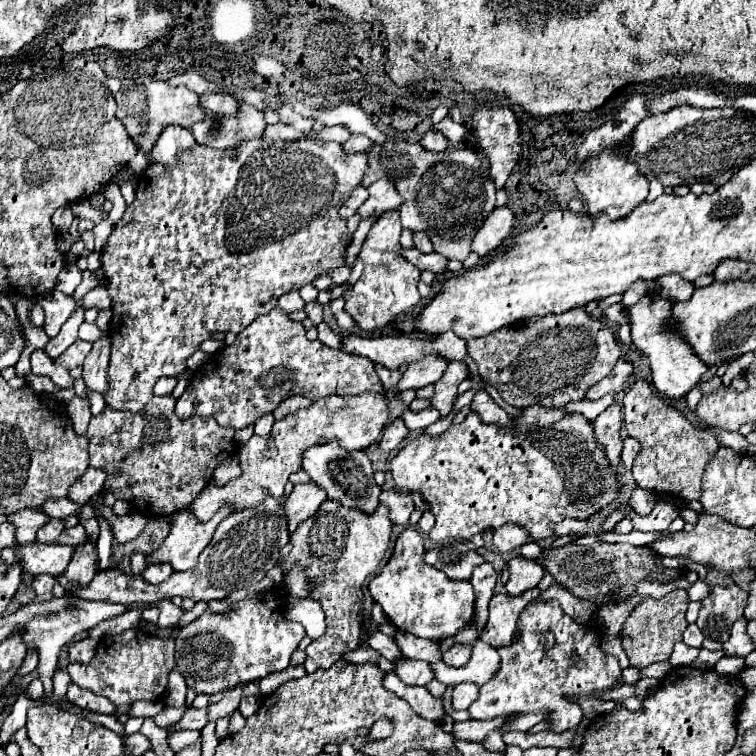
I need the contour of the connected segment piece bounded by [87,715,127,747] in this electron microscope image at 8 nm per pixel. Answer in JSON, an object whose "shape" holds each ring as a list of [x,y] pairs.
{"shape":[[[87,715],[87,719],[93,721],[93,723],[111,727],[115,733],[119,733],[119,735],[123,737],[123,747],[125,747],[125,737],[127,737],[127,735],[125,735],[125,727],[123,727],[123,723],[119,723],[117,717],[113,717],[113,715]]]}

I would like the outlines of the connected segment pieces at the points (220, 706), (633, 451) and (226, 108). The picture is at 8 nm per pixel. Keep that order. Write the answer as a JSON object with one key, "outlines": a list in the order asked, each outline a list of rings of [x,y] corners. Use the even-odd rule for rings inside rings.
{"outlines":[[[[243,687],[229,689],[219,703],[209,705],[209,719],[217,721],[221,717],[229,717],[233,711],[237,711],[237,707],[241,703],[241,697],[243,697]]],[[[631,437],[625,439],[625,443],[623,443],[623,463],[625,463],[627,469],[631,469],[633,457],[639,453],[639,449],[641,449],[641,445],[635,439],[631,439]]],[[[211,93],[211,95],[201,95],[201,105],[207,111],[213,113],[225,113],[225,115],[235,115],[241,101],[237,101],[231,95],[221,95],[221,93]]]]}

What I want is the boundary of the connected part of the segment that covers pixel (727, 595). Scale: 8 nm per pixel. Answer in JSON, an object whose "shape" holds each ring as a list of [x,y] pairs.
{"shape":[[[713,585],[709,595],[701,601],[697,625],[705,637],[725,643],[731,625],[743,617],[747,605],[747,591],[737,585]]]}

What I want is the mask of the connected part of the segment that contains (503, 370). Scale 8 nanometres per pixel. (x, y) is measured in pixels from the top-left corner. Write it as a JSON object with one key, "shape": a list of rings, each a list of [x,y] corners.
{"shape":[[[581,307],[561,315],[539,317],[539,325],[519,321],[491,335],[467,339],[466,344],[468,355],[479,365],[481,377],[499,391],[505,403],[517,409],[535,403],[565,407],[571,401],[581,401],[591,385],[613,371],[623,353],[615,333]]]}

